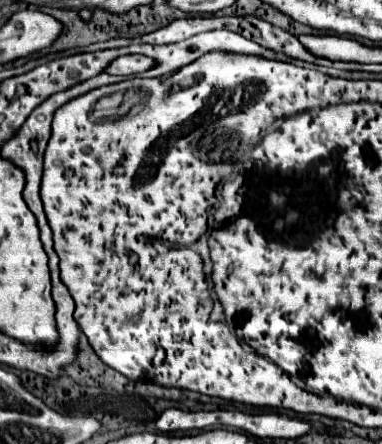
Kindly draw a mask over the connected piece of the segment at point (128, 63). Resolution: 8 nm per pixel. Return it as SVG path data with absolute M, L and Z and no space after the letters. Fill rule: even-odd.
M131 54L131 56L119 56L107 68L107 74L127 74L127 76L133 76L133 74L147 72L151 68L155 68L155 60L153 58L147 58L147 56L141 56L141 54Z

